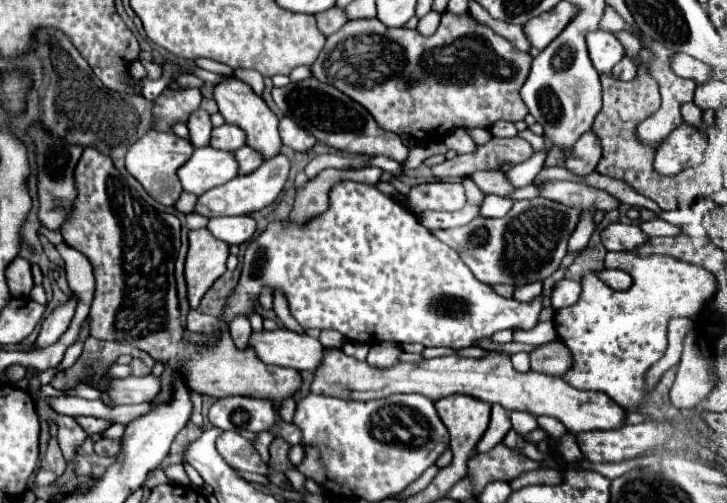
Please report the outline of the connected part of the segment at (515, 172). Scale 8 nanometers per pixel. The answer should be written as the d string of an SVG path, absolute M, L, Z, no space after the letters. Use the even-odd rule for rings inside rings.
M547 151L535 152L528 160L515 165L506 173L507 178L516 188L531 184L543 169L546 157Z

